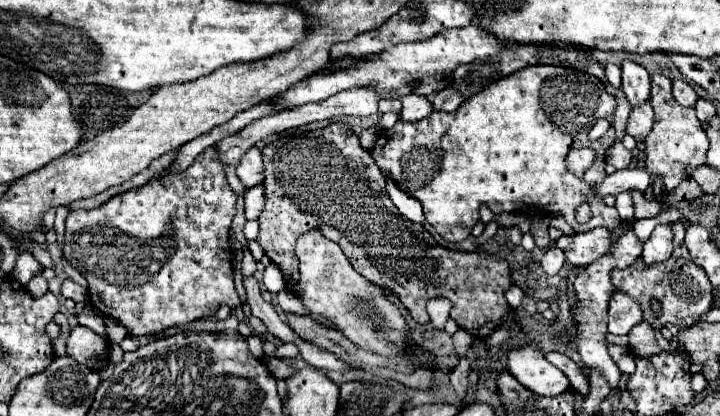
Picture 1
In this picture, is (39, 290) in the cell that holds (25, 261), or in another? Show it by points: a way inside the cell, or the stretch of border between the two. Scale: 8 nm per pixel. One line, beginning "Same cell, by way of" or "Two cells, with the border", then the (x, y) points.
Two cells, with the border (25, 286), (37, 275), (37, 272), (42, 272)

